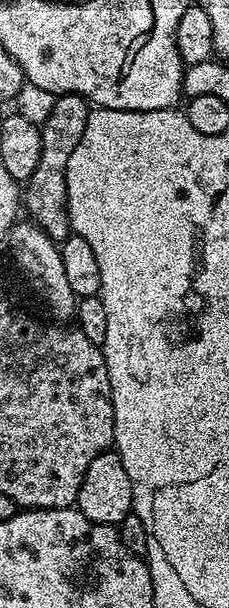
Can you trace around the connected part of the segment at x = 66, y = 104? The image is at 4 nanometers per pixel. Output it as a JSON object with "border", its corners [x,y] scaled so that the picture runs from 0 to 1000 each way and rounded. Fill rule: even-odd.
{"border":[[[284,153],[249,158],[231,166],[236,173],[223,176],[197,199],[179,201],[175,220],[183,222],[183,253],[166,262],[162,280],[148,281],[135,293],[114,299],[105,311],[105,340],[144,363],[144,368],[170,372],[175,377],[201,380],[218,387],[227,396],[249,400],[271,398],[310,385],[310,370],[301,367],[297,350],[297,309],[288,308],[288,288],[297,286],[297,271],[306,257],[336,245],[341,235],[371,220],[376,202],[384,201],[384,189],[393,184],[389,168],[371,166],[362,160],[328,153]]]}

